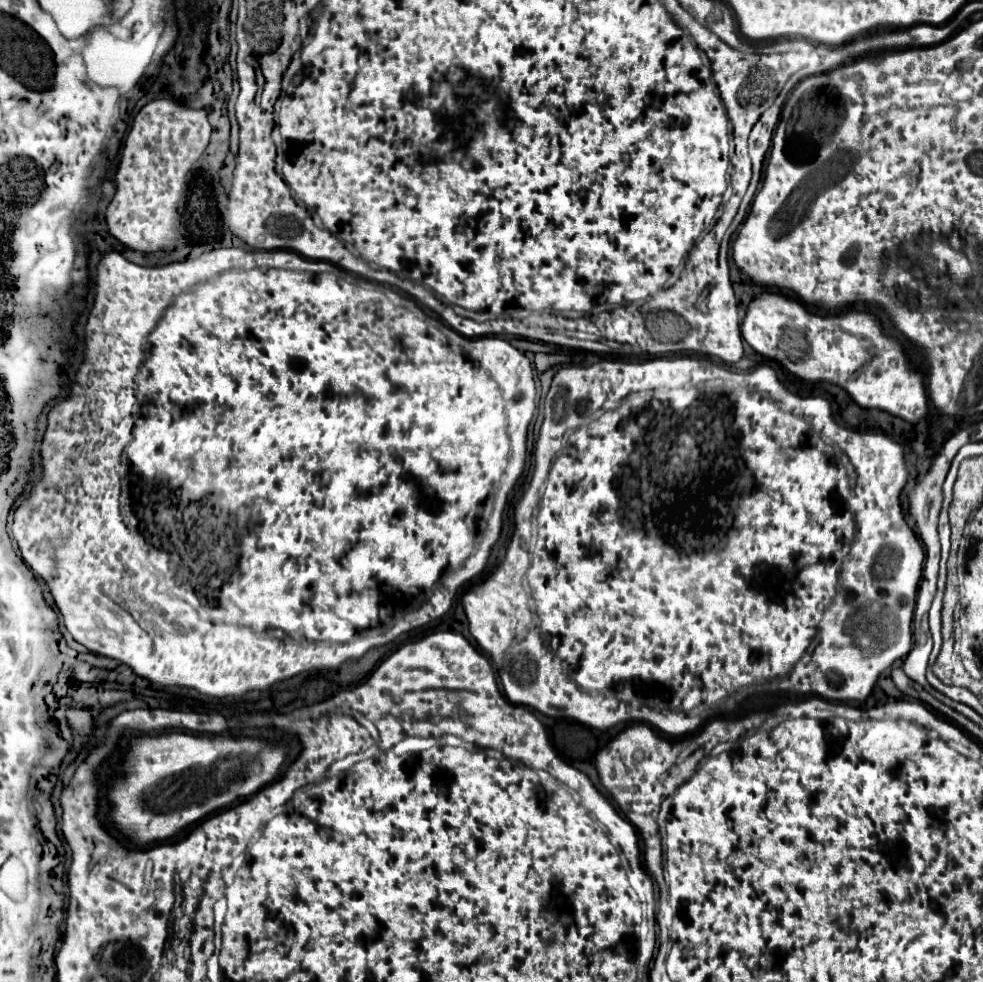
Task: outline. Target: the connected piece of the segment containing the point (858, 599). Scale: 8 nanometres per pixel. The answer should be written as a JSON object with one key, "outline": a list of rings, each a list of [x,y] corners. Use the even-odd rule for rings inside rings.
{"outline":[[[686,356],[671,359],[651,358],[638,363],[604,358],[590,367],[562,367],[556,373],[554,381],[550,385],[550,391],[546,395],[544,423],[542,423],[538,443],[535,446],[534,459],[532,480],[525,489],[523,497],[514,507],[514,521],[517,528],[511,537],[504,561],[488,579],[472,585],[462,597],[469,631],[472,633],[472,637],[478,641],[480,649],[486,655],[490,655],[490,659],[494,661],[494,667],[500,673],[502,689],[504,689],[510,703],[536,709],[542,715],[548,715],[554,719],[574,719],[582,725],[588,725],[588,727],[594,727],[600,731],[606,731],[618,723],[646,723],[650,727],[654,725],[658,731],[666,733],[668,737],[684,737],[688,733],[697,731],[708,719],[716,715],[738,713],[744,704],[756,696],[774,696],[784,693],[786,681],[790,681],[794,695],[808,693],[810,697],[818,695],[818,697],[832,699],[832,701],[864,701],[872,693],[878,675],[886,667],[890,667],[898,657],[904,657],[910,651],[910,647],[912,647],[912,617],[914,617],[914,607],[916,607],[918,585],[922,579],[924,549],[922,549],[914,529],[908,525],[904,511],[902,511],[902,503],[900,503],[900,495],[908,483],[908,467],[904,463],[902,446],[882,432],[852,431],[852,429],[838,425],[832,417],[831,407],[826,399],[820,396],[800,397],[788,391],[780,383],[776,371],[771,366],[760,365],[752,371],[741,371],[734,367],[730,369],[724,364],[722,367],[721,364],[714,363],[707,358]],[[642,445],[646,447],[646,455],[656,455],[656,459],[644,457]],[[838,599],[840,599],[840,607],[838,607],[840,611],[838,609],[834,611],[832,605],[838,603]]]}

